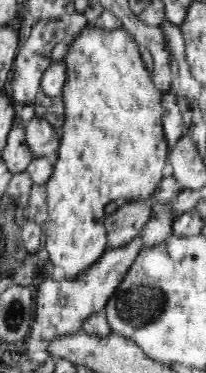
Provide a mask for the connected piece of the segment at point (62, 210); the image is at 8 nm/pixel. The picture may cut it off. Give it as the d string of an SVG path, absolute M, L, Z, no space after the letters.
M85 24L79 32L72 36L73 42L69 44L69 52L62 61L66 72L66 80L62 87L62 100L64 112L64 124L59 130L60 142L57 152L56 161L53 163L53 172L49 176L49 180L45 182L46 192L48 193L48 217L44 220L43 232L45 232L45 244L47 252L50 256L50 261L54 266L61 266L64 270L64 278L71 278L77 276L79 272L83 272L85 268L89 268L91 264L95 264L95 260L99 260L99 256L103 254L106 245L106 228L104 225L105 220L105 207L111 202L133 201L140 199L147 199L152 197L155 193L159 180L163 178L166 173L168 165L167 154L167 140L164 136L162 128L162 94L155 87L153 82L153 74L149 73L140 52L140 47L134 36L124 28L121 29L103 29L88 28Z

